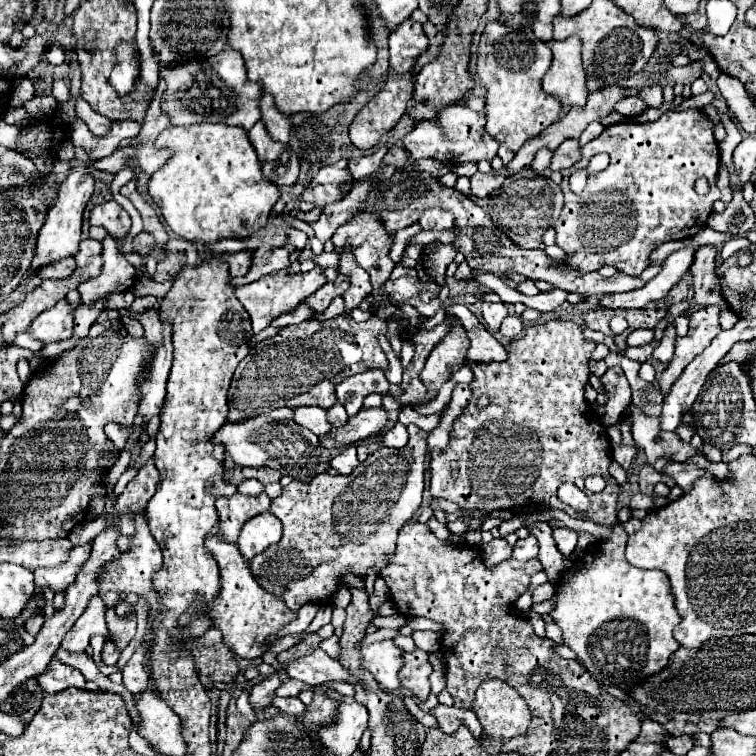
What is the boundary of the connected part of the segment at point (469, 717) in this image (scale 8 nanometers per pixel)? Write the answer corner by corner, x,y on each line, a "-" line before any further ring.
438,705
432,715
438,719
438,725
444,733
452,735
460,725
464,725
476,739
480,739
482,733
482,725
476,717
474,711
468,709
458,709
458,707
446,707
446,705

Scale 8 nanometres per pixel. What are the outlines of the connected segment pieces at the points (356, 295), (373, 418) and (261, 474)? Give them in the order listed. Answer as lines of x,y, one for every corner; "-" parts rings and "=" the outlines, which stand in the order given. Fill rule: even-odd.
342,253
340,265
342,265
344,275
350,277
350,287
348,287
348,291
342,295
346,313
350,313
352,309
356,309
356,307
362,303
364,297
370,295
370,281
368,281
368,273
354,263
352,253
=
382,407
378,409
362,409
358,415
350,417
348,423
342,427
330,429
330,433
322,435
320,441
324,449
334,449
334,447
344,447
362,439
368,439
376,435
384,425
386,425
386,411
=
244,467
244,477
248,479
258,479
260,483
268,485
268,483
274,483
274,481
280,481
282,475
278,471
272,471
268,467

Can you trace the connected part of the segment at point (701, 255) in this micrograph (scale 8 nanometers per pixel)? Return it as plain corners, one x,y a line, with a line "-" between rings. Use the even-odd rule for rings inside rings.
706,245
700,247
694,255
690,275
692,275
692,299
698,307
716,305
718,301
722,301
722,291
718,287
718,277
714,273
716,253
718,253
716,247

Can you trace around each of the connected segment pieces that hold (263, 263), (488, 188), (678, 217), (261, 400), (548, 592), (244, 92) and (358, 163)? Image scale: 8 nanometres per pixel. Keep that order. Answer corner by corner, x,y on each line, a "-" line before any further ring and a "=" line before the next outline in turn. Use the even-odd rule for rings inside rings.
280,247
280,249
258,249
252,253
252,261
254,265
250,267
250,273
246,273
246,277
236,277
234,279
234,287
238,285
246,285
246,283
252,283
272,271
280,271
280,269
286,269
290,267
290,251
286,247
=
476,173
470,179
470,193
474,197
488,197
504,179
506,177
494,177
492,173
=
702,109
670,111
652,123
632,121
628,125
606,127
594,141
584,145
584,157
576,165
560,171
564,177
564,183
560,183
564,193
564,207
558,221
554,223
554,231
556,245
564,249
566,259
558,261
558,265
574,269
582,275
598,271
604,265
612,265
626,275
640,275
650,265
650,253
658,247
658,243
688,239
702,227
706,227
712,205
720,199
720,189
716,187
719,168
720,153
718,142
714,139
714,121
-
596,153
608,153
610,167
602,173
588,175
584,191
580,195
574,195
568,187
570,175
574,171
586,169
590,157
-
698,177
706,177
710,181
710,193
704,197
694,191
694,181
=
338,315
328,321
308,319
300,325
286,325
278,329
274,337
260,341
250,347
248,355
240,361
228,391
230,413
228,421
238,423
254,415
254,409
276,409
276,407
300,407
300,405
316,405
328,409
336,403
336,385
344,379
368,371
368,369
388,369
388,359
378,343
378,333
386,333
386,319
378,319
376,315
364,323
356,323
350,315
=
544,583
544,585
538,585
534,591
532,591
532,601
534,603
542,603
546,599
552,599
554,597
554,587
550,583
=
226,49
206,61
190,61
184,65
162,69
160,75
168,83
162,111
166,111
172,125
226,123
242,125
248,131
260,119
258,101
262,97
262,83
254,83
246,77
244,59
234,49
=
380,147
380,149
378,149
376,153
372,153
372,155
358,157
358,159
350,159
350,161
348,161
350,175
352,175
354,179
362,179
362,177
374,173
374,171
380,167
380,161
382,161
382,157
386,155
386,151
388,151
388,147

